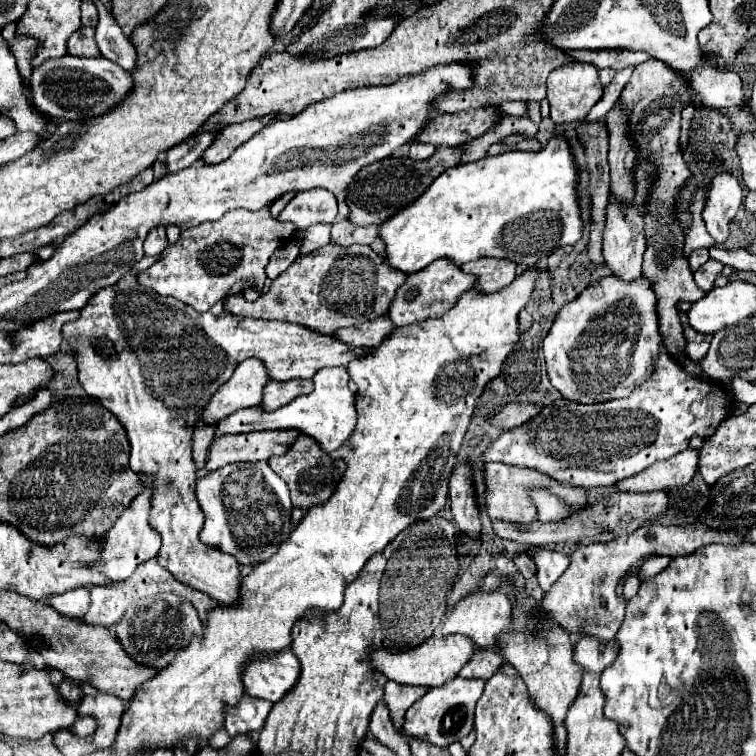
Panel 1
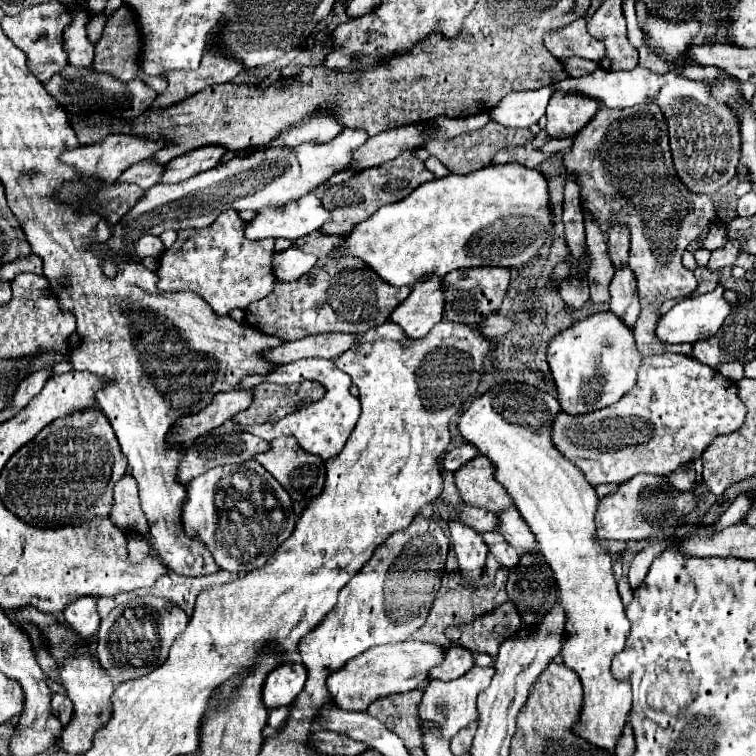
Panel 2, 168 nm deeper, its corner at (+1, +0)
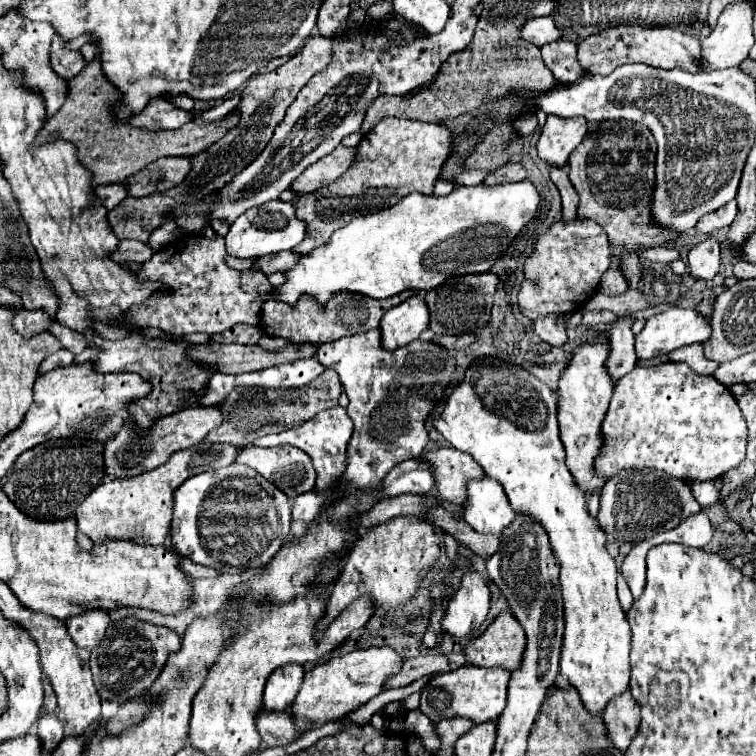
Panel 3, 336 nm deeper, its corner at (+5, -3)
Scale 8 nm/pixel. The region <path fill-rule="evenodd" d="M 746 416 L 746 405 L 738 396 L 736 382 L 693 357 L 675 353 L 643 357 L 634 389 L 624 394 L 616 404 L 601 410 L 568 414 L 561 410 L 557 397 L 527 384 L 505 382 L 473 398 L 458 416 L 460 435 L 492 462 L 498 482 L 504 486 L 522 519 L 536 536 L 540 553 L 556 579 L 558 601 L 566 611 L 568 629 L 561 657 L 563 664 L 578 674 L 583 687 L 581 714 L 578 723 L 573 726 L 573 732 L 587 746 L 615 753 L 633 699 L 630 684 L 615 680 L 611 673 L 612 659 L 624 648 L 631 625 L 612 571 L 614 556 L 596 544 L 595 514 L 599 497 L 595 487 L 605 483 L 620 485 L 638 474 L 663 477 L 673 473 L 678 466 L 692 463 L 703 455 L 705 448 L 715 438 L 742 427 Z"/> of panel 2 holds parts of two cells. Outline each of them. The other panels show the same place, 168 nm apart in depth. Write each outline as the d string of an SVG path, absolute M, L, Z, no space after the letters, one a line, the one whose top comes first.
M664 353L643 357L638 383L616 404L577 415L560 409L553 422L551 442L558 453L580 469L583 478L591 486L598 487L605 483L620 485L634 475L655 474L663 477L673 473L678 466L692 463L695 458L703 455L705 448L715 438L731 434L742 427L746 416L746 405L738 396L736 382L693 357Z
M505 382L494 386L482 396L473 398L458 416L457 428L468 443L478 448L480 455L486 456L492 462L498 482L504 486L522 519L536 536L540 553L550 565L556 579L559 589L558 601L566 611L568 629L561 657L563 664L578 674L583 687L581 714L578 723L573 726L573 732L583 739L587 746L615 753L624 726L627 724L633 694L629 683L620 682L612 677L611 662L615 654L619 654L624 648L630 635L631 625L626 617L625 607L622 605L612 571L614 556L596 544L595 514L599 497L595 486L591 486L583 478L580 469L558 453L551 442L553 422L560 409L557 397L547 392L527 384Z

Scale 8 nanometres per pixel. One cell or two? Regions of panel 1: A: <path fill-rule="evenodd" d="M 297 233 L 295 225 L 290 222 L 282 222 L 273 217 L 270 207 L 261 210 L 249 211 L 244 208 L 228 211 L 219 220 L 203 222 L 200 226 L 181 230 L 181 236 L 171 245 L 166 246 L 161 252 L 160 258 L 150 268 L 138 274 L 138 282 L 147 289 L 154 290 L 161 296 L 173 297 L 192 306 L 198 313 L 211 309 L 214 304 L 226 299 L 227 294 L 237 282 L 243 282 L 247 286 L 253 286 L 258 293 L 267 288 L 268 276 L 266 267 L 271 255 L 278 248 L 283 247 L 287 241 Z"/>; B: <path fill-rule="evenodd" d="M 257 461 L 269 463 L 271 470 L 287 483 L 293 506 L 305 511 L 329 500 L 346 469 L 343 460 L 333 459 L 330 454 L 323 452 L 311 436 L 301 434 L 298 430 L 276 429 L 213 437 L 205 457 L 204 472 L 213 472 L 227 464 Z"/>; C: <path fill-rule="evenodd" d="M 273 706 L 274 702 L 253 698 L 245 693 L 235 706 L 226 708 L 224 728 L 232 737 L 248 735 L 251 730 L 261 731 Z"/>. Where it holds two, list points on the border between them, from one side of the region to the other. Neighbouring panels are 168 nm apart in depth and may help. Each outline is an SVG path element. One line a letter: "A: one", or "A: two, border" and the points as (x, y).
A: one
B: two, border (300, 433), (284, 453), (273, 455), (265, 460)
C: one

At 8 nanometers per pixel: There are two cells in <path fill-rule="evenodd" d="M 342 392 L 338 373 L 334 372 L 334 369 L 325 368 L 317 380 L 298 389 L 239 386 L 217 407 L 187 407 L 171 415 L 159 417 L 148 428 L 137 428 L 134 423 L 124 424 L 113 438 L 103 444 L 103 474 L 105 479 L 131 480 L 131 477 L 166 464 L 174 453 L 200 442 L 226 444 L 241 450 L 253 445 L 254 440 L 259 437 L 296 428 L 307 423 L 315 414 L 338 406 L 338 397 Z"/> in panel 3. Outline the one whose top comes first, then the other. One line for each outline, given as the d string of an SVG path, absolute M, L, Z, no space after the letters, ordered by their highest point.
M325 368L317 380L298 389L257 389L257 387L239 386L234 388L220 403L223 415L222 424L208 433L204 444L226 444L233 448L251 446L255 439L268 434L296 428L307 423L315 414L339 405L338 397L343 392L338 373L334 369Z
M187 407L180 411L159 417L148 428L137 428L134 423L127 423L119 429L113 438L103 444L103 474L105 479L131 480L144 472L153 471L166 464L176 452L188 449L203 442L210 431L222 424L223 415L217 407Z

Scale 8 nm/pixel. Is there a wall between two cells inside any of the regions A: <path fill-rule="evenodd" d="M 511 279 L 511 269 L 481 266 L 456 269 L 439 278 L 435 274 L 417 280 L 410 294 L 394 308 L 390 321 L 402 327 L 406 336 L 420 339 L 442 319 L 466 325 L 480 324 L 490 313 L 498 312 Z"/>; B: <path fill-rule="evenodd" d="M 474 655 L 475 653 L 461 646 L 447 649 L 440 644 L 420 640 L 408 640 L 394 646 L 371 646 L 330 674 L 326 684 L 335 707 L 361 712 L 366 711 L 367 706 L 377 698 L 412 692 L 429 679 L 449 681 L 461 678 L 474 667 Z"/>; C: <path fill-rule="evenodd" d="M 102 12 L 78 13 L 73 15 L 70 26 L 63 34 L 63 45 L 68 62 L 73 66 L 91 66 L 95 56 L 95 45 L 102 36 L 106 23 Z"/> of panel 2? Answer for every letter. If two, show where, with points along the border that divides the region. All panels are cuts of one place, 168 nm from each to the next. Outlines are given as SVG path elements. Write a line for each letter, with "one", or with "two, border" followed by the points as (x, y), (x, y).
A: two, border (443, 278), (445, 298), (445, 318)
B: two, border (447, 649), (444, 660), (428, 674), (429, 678)
C: two, border (88, 14), (84, 25), (85, 31), (87, 37), (95, 44)

